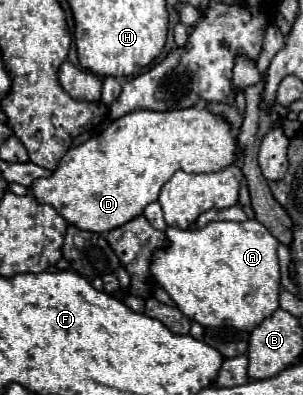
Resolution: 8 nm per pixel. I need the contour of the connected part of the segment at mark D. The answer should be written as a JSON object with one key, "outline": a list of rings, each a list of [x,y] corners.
{"outline":[[[187,108],[187,110],[171,110],[171,112],[153,112],[153,110],[135,110],[119,120],[113,120],[109,128],[105,128],[99,136],[89,138],[87,142],[69,148],[69,152],[61,158],[61,164],[53,170],[51,176],[39,178],[31,184],[29,194],[39,204],[51,204],[59,216],[67,220],[67,224],[87,230],[87,232],[109,232],[117,226],[127,224],[135,216],[143,214],[149,202],[159,198],[161,186],[177,172],[203,174],[217,172],[239,156],[237,140],[231,134],[229,124],[211,114],[209,110]]]}

